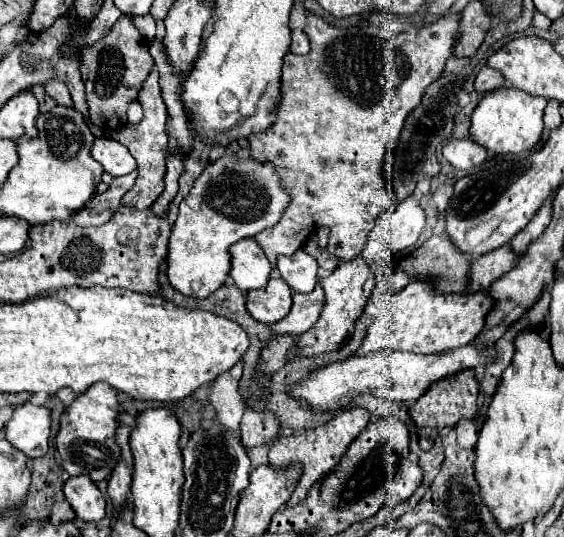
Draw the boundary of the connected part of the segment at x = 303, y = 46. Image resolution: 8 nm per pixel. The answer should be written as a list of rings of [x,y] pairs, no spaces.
[[[293,30],[291,52],[293,54],[307,54],[309,52],[309,38],[307,38],[307,34],[303,30]]]

